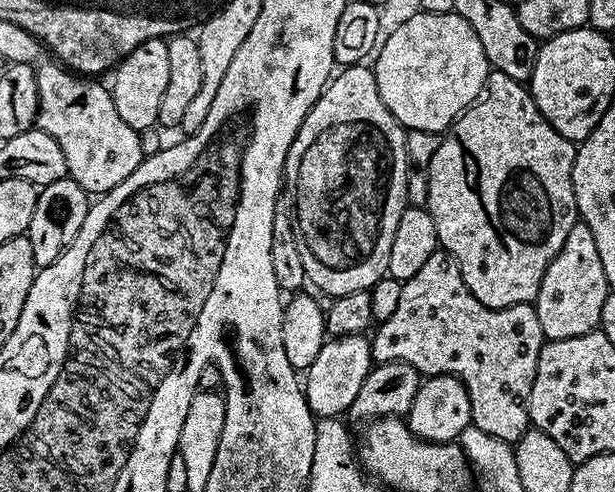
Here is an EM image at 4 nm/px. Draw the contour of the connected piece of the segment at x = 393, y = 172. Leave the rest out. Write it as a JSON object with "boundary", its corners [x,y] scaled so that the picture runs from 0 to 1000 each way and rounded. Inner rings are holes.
{"boundary":[[[592,130],[561,134],[535,165],[498,244],[491,244],[468,303],[468,329],[496,329],[496,358],[520,370],[515,378],[483,382],[475,461],[491,520],[496,567],[540,606],[563,593],[603,589],[613,569],[629,559],[641,470],[647,465],[647,447],[654,447],[654,431],[667,411],[667,331],[660,309],[663,274],[649,244],[628,220],[615,187],[610,148],[595,136]],[[514,321],[527,323],[512,337]]]}

